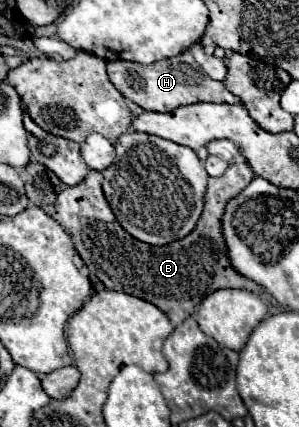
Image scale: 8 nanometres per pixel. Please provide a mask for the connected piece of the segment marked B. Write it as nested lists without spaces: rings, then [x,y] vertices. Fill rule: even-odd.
[[[237,162],[231,164],[223,176],[209,178],[205,206],[197,228],[173,244],[157,246],[157,250],[149,248],[147,244],[139,244],[119,226],[101,192],[101,172],[97,170],[89,170],[83,182],[77,186],[67,186],[61,190],[61,194],[57,194],[57,212],[53,218],[73,238],[73,244],[83,262],[107,288],[127,292],[155,304],[177,326],[195,312],[205,296],[219,288],[245,288],[251,292],[261,292],[261,286],[249,278],[243,278],[231,268],[221,234],[221,214],[225,202],[237,196],[253,180],[253,176],[253,168],[247,162]],[[137,246],[145,246],[147,250],[139,250]]]

